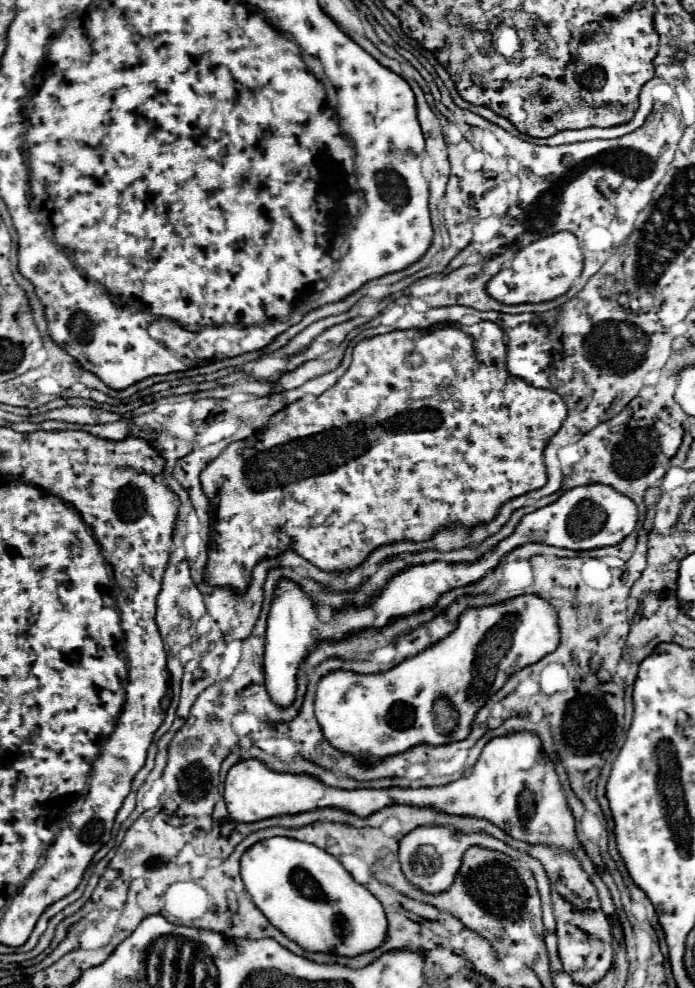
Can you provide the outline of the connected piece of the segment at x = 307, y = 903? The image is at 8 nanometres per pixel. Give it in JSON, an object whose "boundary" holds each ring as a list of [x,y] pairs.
{"boundary":[[[270,837],[248,847],[240,857],[240,877],[254,905],[288,939],[308,951],[360,955],[386,939],[382,903],[324,849],[292,837]]]}

